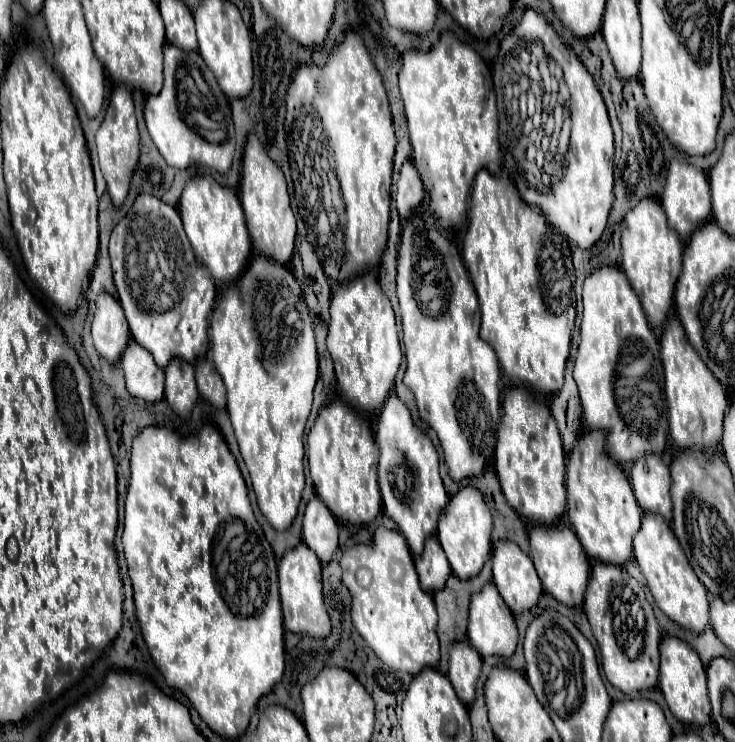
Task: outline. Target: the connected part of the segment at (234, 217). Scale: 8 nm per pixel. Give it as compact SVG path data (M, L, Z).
M194 176L182 192L178 212L196 260L210 270L218 284L238 280L250 256L250 234L246 230L244 210L234 190L220 186L210 176Z

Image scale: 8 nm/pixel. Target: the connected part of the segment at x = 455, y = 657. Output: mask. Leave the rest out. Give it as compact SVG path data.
M456 642L450 646L448 678L456 690L456 696L466 706L474 702L480 670L482 670L482 658L468 642Z

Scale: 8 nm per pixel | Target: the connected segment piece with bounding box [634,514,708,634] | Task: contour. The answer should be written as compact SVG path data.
M644 514L642 528L634 536L634 558L646 578L656 606L678 626L694 634L702 634L708 626L708 592L704 592L704 586L696 580L674 532L662 516Z

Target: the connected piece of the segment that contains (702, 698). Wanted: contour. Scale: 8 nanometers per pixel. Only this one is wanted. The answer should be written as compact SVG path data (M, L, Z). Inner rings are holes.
M664 638L660 646L660 676L658 686L672 716L684 724L704 726L710 722L710 700L706 688L706 672L698 654L678 638Z

